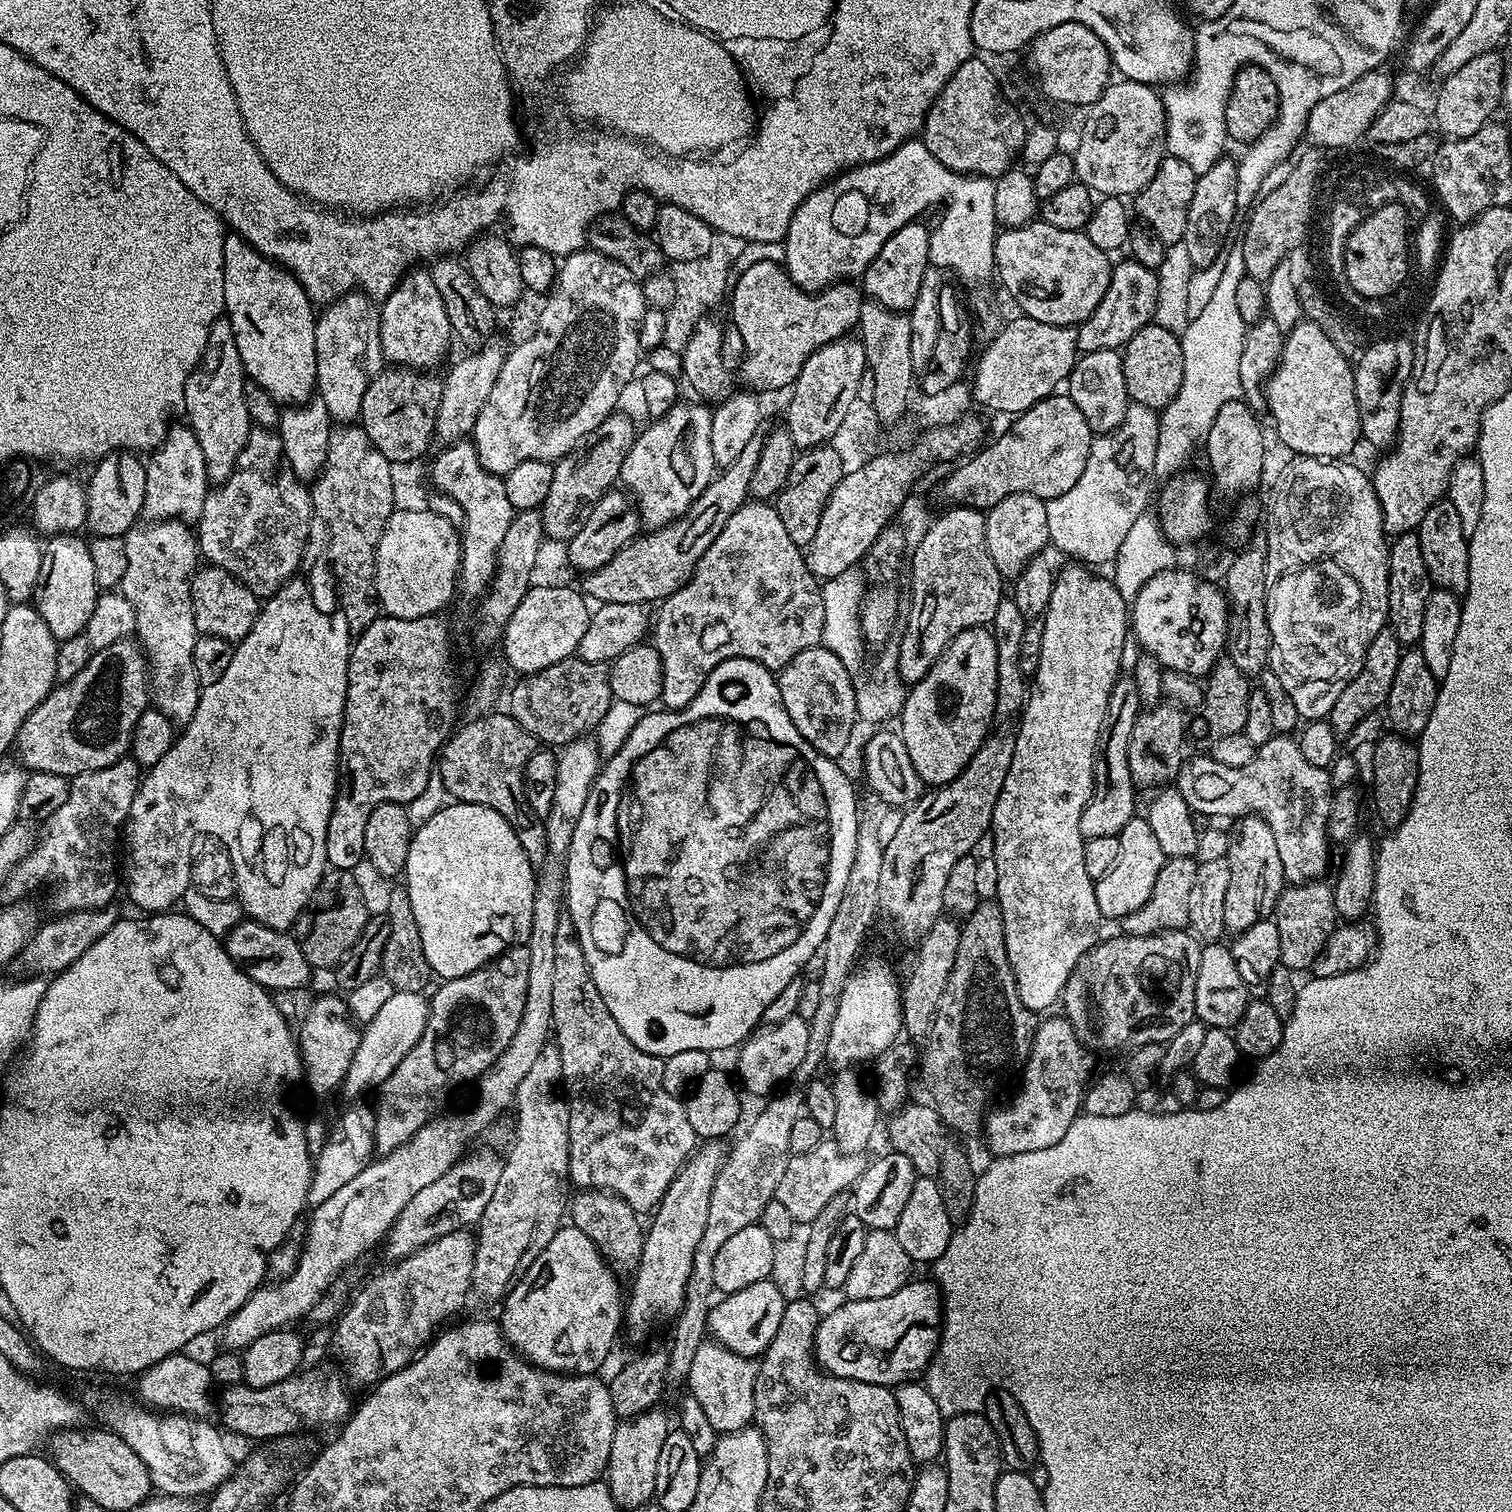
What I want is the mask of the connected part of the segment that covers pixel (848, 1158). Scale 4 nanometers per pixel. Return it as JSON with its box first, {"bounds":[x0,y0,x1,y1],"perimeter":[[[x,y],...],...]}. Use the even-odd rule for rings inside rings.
{"bounds":[774,1138,866,1226],"perimeter":[[[825,1138],[818,1146],[814,1146],[814,1150],[789,1155],[774,1199],[786,1206],[797,1225],[807,1226],[818,1216],[822,1206],[830,1202],[830,1198],[841,1195],[855,1185],[856,1179],[864,1173],[866,1167],[865,1161],[860,1159],[859,1155],[843,1152],[835,1140]]]}

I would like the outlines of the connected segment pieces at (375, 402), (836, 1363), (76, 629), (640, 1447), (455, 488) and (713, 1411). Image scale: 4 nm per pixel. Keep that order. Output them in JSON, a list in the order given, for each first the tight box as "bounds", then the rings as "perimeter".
[{"bounds":[358,366,444,462],"perimeter":[[[388,366],[376,373],[369,382],[369,388],[363,395],[360,415],[358,417],[359,427],[374,442],[374,446],[387,460],[392,462],[410,462],[420,460],[428,452],[428,446],[434,442],[436,434],[436,419],[438,418],[438,404],[442,402],[442,390],[444,381],[436,374],[429,374],[424,370],[415,368],[401,368],[399,366]]]},{"bounds":[816,1279,942,1386],"perimeter":[[[913,1279],[902,1286],[890,1298],[870,1298],[869,1300],[845,1299],[832,1313],[821,1319],[816,1327],[816,1362],[831,1376],[850,1378],[858,1382],[899,1386],[911,1381],[921,1370],[927,1369],[930,1347],[935,1345],[942,1331],[942,1297],[935,1283]]]},{"bounds":[32,533,100,642],"perimeter":[[[62,533],[47,539],[32,597],[33,607],[38,610],[58,642],[83,633],[100,593],[94,578],[94,566],[91,565],[89,543],[80,538],[75,533]]]},{"bounds":[606,1406,670,1510],"perimeter":[[[655,1406],[617,1423],[614,1438],[610,1442],[610,1458],[606,1469],[606,1483],[617,1509],[637,1510],[655,1497],[658,1454],[662,1454],[662,1442],[666,1442],[666,1434],[670,1431],[668,1416],[660,1410]]]},{"bounds":[430,439,514,546],"perimeter":[[[471,439],[457,440],[454,444],[441,447],[436,461],[430,464],[430,480],[434,488],[445,492],[462,506],[464,515],[463,531],[476,544],[492,544],[499,546],[502,538],[506,538],[506,530],[510,530],[514,510],[510,506],[510,498],[506,498],[506,486],[503,479],[494,475],[478,458],[478,450]]]},{"bounds":[686,1342,758,1434],"perimeter":[[[701,1342],[686,1377],[687,1391],[698,1398],[702,1411],[718,1434],[737,1432],[754,1420],[754,1382],[758,1364],[755,1359],[740,1356],[715,1342]]]}]

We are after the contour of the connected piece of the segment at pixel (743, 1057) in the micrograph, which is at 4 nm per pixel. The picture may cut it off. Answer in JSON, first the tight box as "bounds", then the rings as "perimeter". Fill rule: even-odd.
{"bounds":[736,1015,812,1097],"perimeter":[[[798,1015],[790,1016],[777,1024],[764,1024],[757,1027],[756,1031],[739,1045],[736,1056],[736,1072],[740,1075],[739,1083],[744,1083],[745,1093],[753,1092],[756,1096],[767,1097],[775,1093],[783,1080],[788,1080],[804,1064],[804,1059],[808,1056],[808,1047],[812,1044],[812,1032],[809,1021]]]}

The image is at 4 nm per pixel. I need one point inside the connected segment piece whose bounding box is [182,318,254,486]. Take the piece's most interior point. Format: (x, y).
(214, 397)

